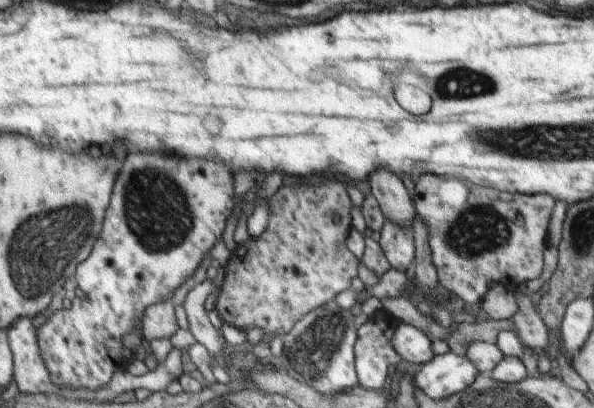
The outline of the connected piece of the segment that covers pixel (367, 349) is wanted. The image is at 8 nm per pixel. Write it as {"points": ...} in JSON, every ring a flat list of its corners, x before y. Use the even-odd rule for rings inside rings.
{"points":[[379,310,375,315,370,316,367,323,359,327,357,332,357,374,358,385,365,390,382,391,389,367,403,361,393,346,393,335,395,328,402,323,391,312]]}

